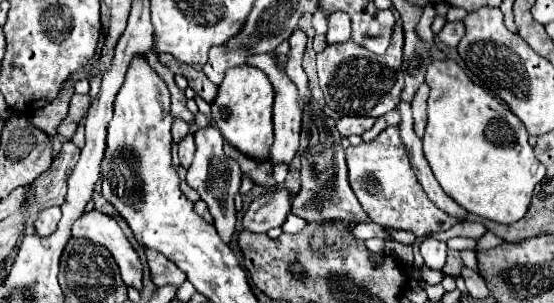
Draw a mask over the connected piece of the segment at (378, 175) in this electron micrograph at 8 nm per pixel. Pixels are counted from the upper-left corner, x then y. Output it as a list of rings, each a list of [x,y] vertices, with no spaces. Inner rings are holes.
[[[397,125],[381,131],[377,135],[377,139],[373,139],[371,143],[347,147],[345,157],[347,157],[347,167],[349,167],[351,189],[373,223],[377,223],[381,227],[411,231],[417,237],[429,237],[431,233],[447,231],[455,223],[459,223],[457,217],[437,209],[429,201],[427,193],[421,189],[421,185],[409,165],[409,159],[405,155],[405,147],[401,145]]]

